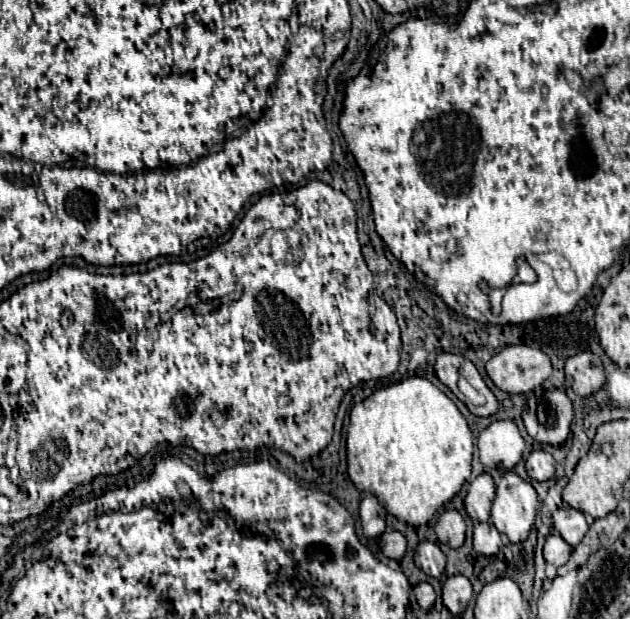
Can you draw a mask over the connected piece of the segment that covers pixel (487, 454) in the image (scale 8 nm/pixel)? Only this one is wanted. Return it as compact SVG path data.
M497 420L479 434L477 448L483 466L513 470L523 458L525 440L511 420Z

